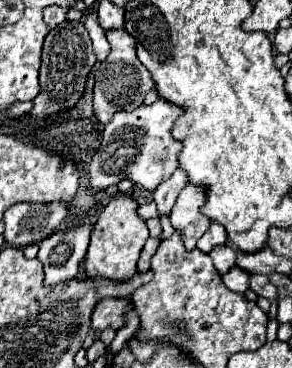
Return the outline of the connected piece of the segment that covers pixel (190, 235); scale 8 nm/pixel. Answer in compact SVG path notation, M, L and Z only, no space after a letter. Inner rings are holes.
M186 184L186 188L178 194L178 200L170 212L172 226L182 230L182 240L186 250L194 250L196 242L210 226L210 218L202 214L202 206L206 202L206 192L202 186Z

